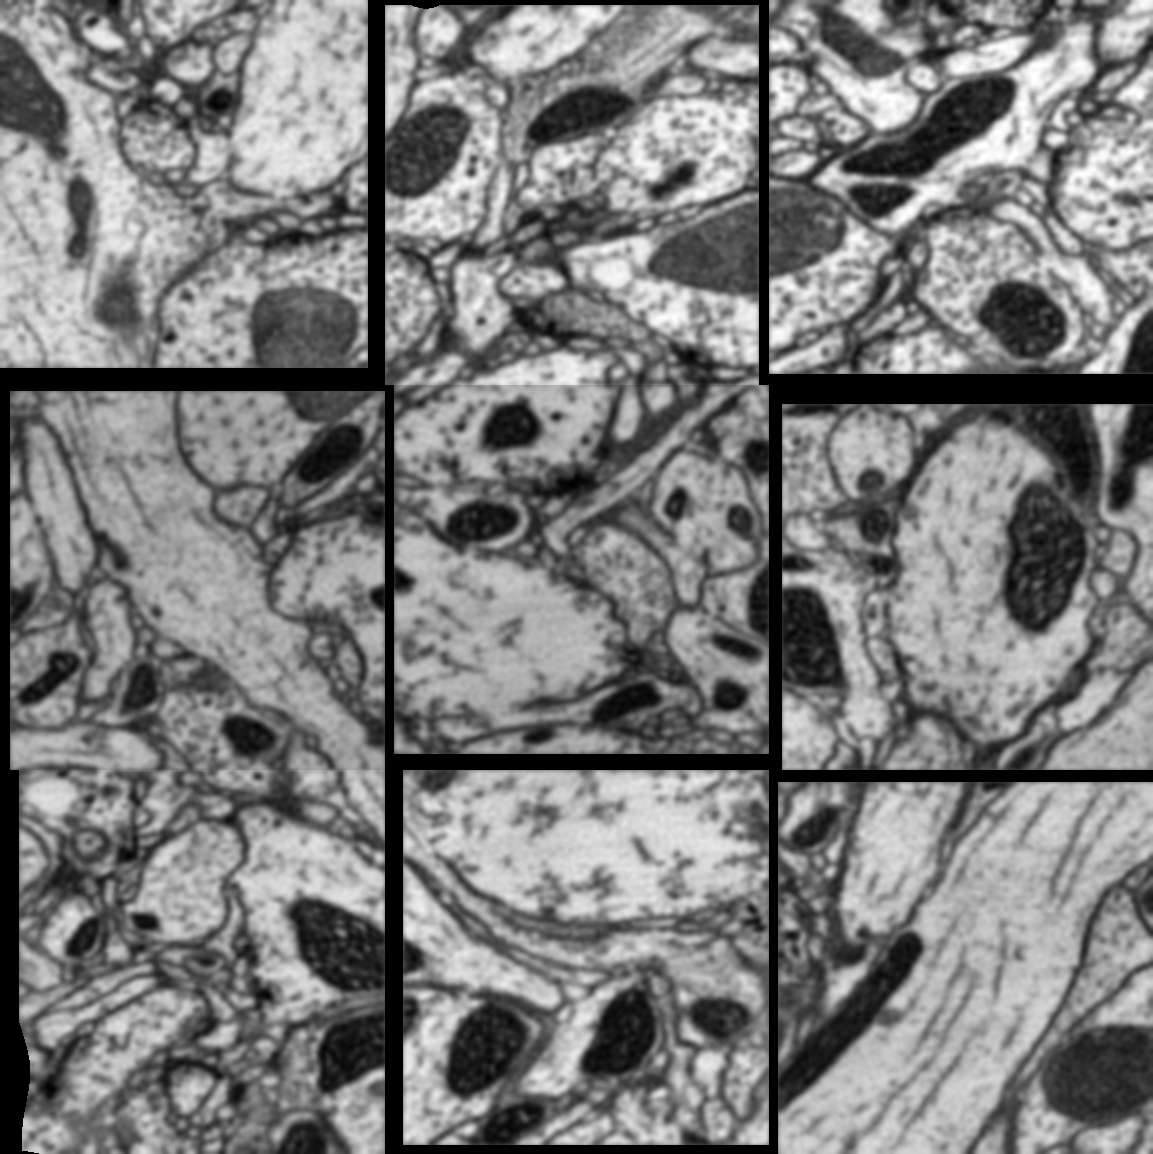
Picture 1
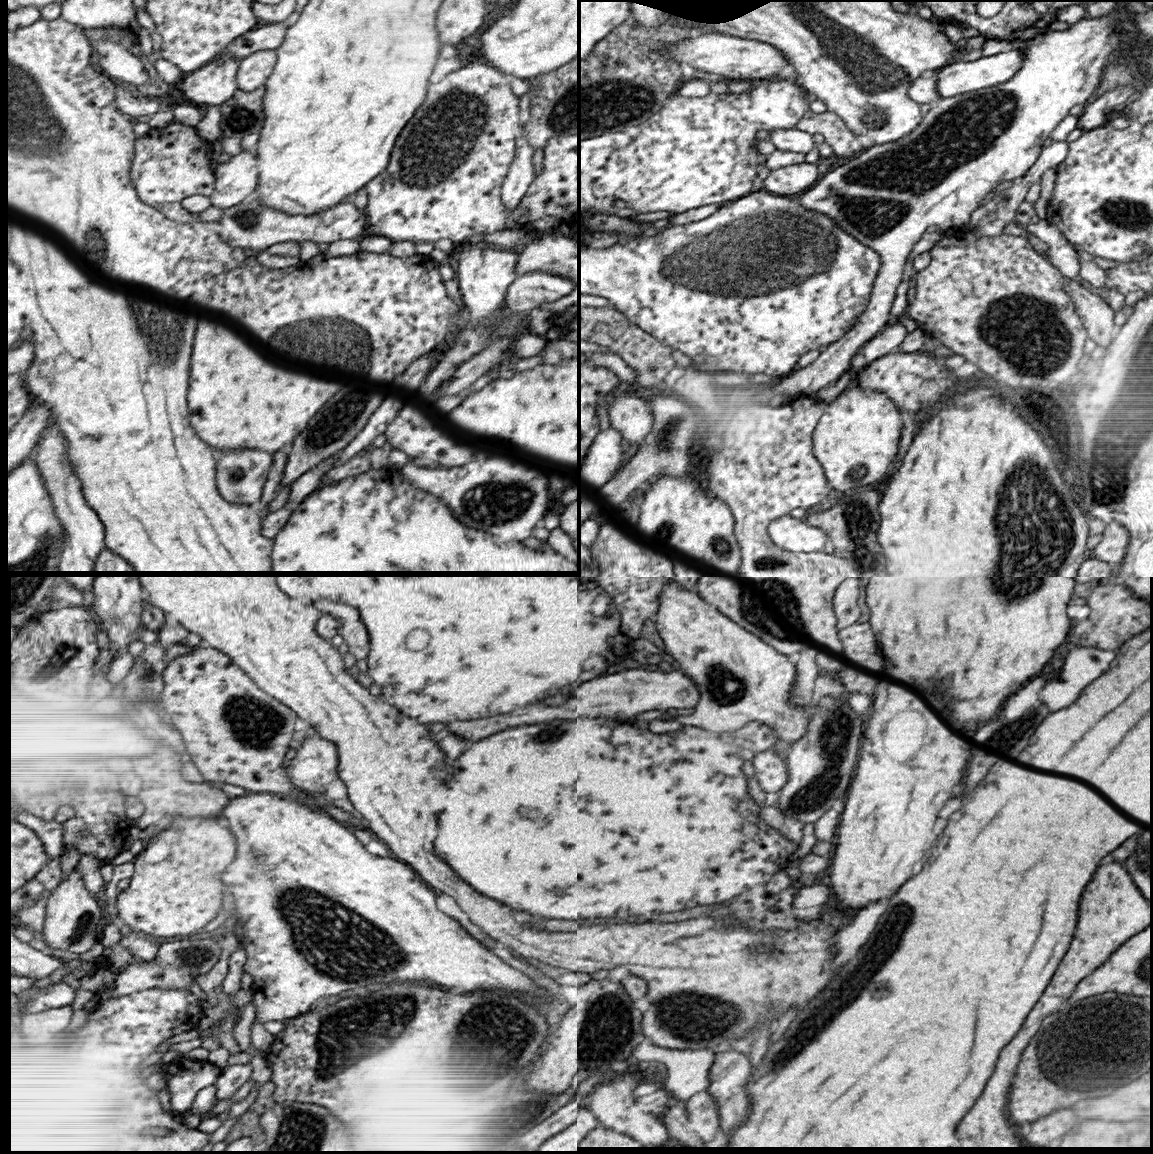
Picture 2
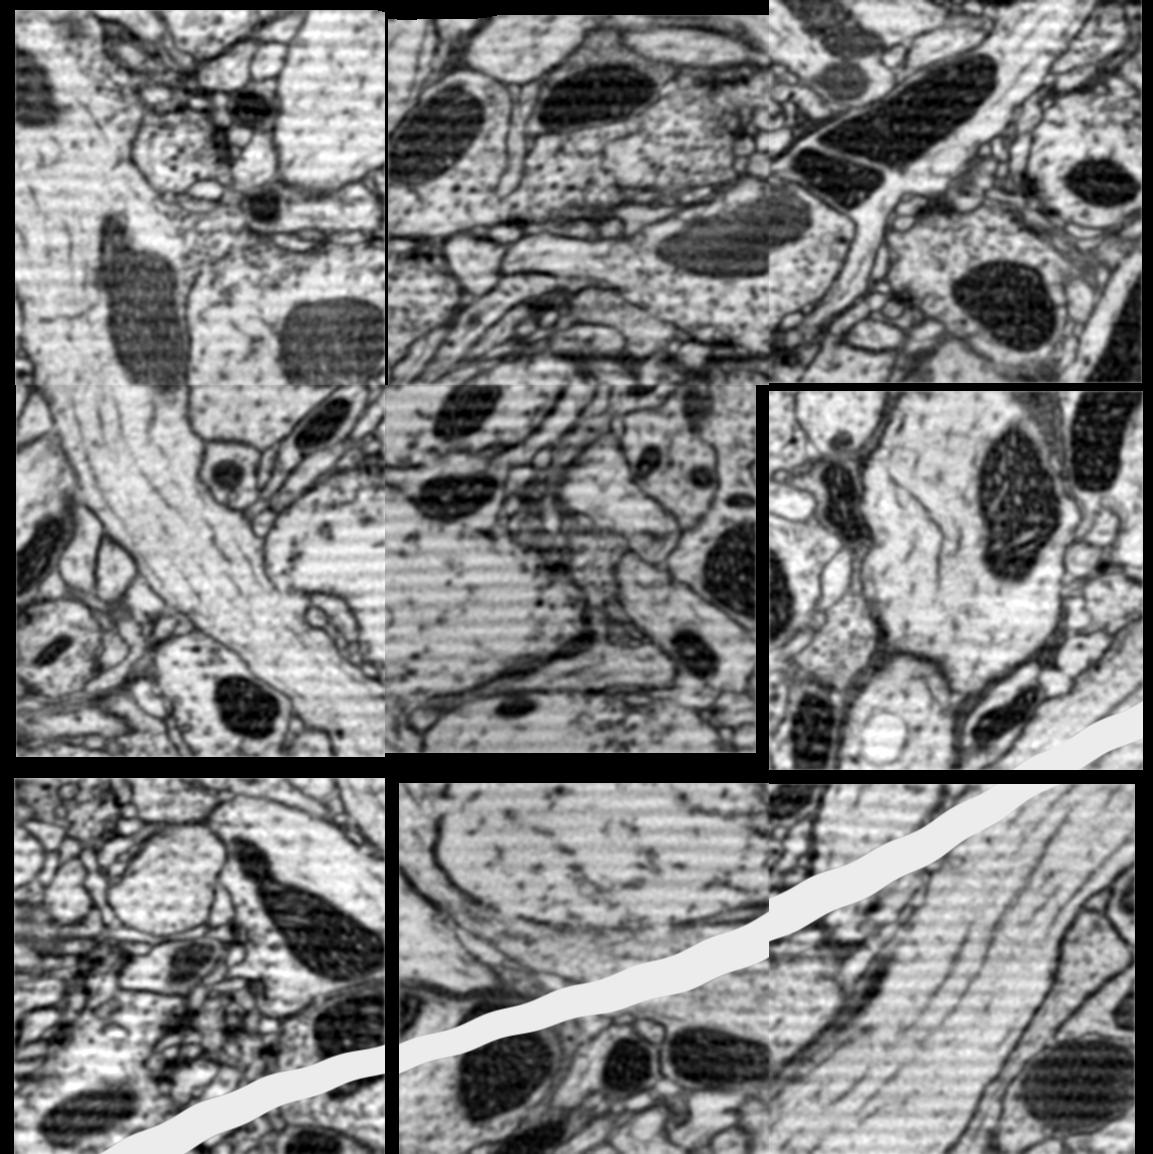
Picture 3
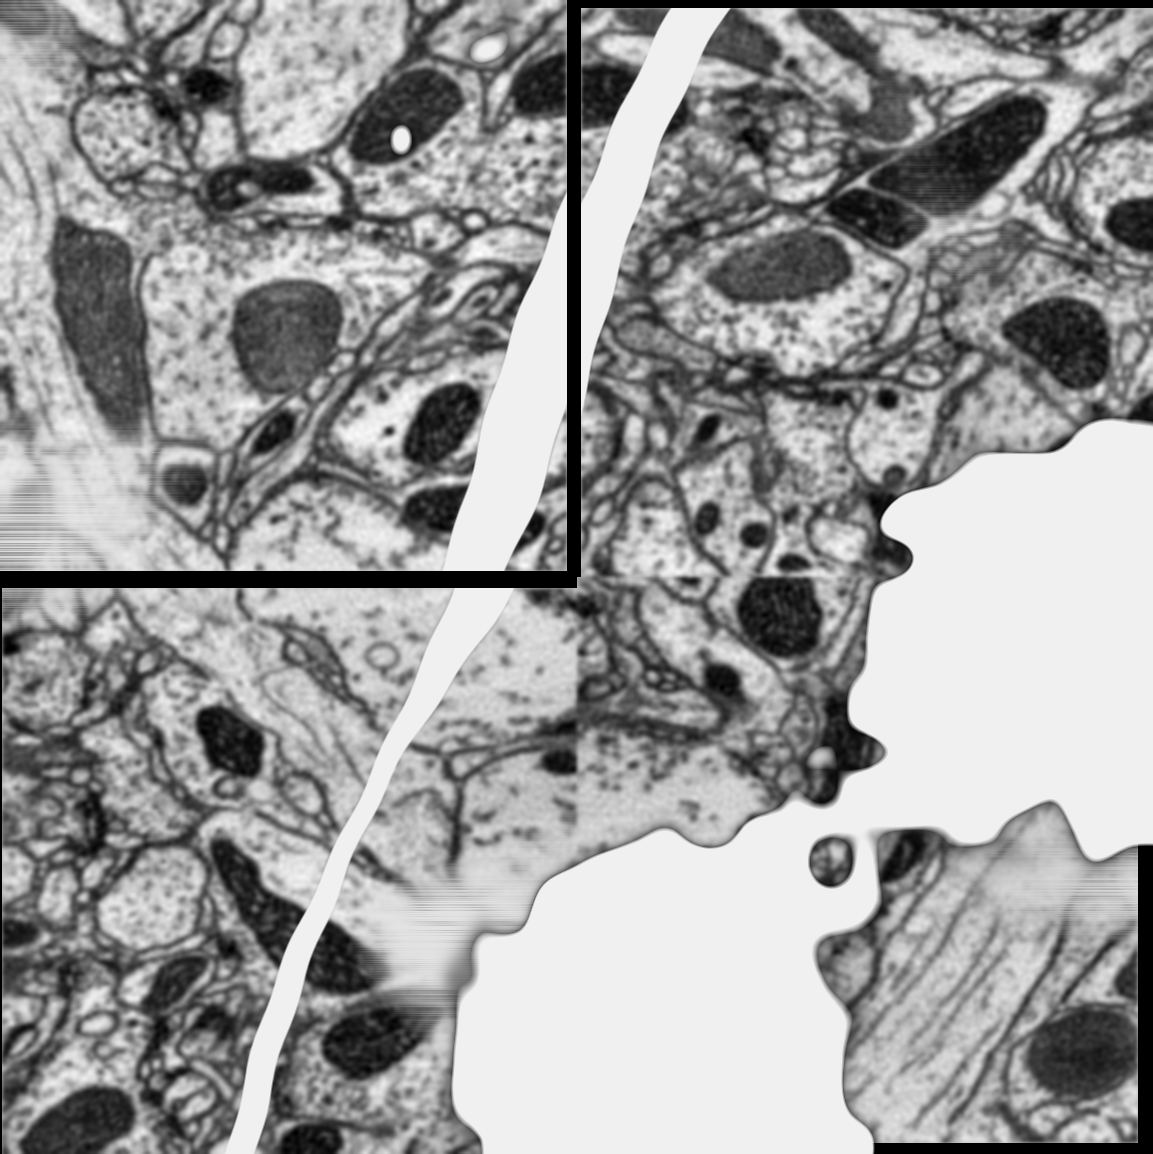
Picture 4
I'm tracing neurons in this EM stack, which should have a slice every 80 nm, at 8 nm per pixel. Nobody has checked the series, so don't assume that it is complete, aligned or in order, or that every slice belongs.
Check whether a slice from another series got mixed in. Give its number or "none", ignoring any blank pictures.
none

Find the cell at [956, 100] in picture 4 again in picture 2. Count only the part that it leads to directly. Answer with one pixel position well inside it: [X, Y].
[961, 77]

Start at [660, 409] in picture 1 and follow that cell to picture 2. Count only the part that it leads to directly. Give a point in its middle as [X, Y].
[633, 419]

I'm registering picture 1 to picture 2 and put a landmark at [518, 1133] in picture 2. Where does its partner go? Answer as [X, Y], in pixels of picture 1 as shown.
[524, 1129]

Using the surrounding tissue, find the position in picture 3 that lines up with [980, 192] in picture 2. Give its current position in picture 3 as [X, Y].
[956, 160]

